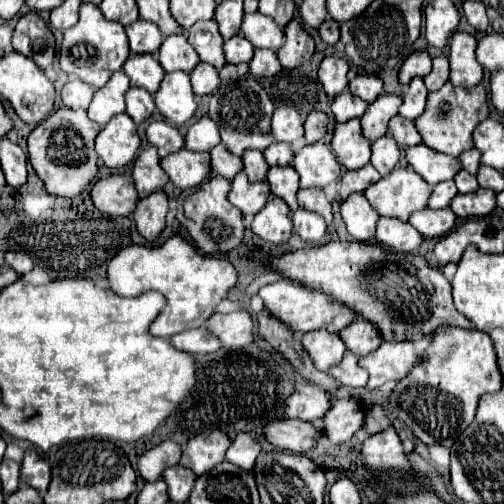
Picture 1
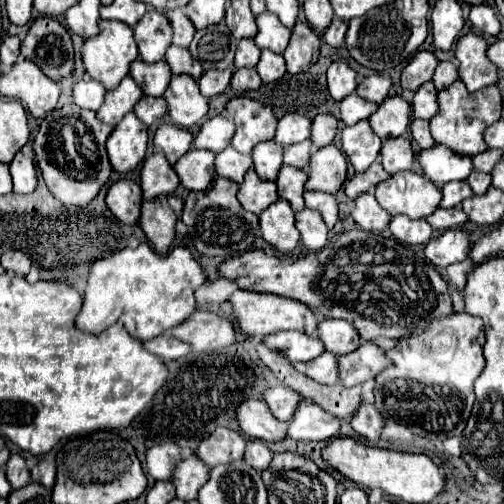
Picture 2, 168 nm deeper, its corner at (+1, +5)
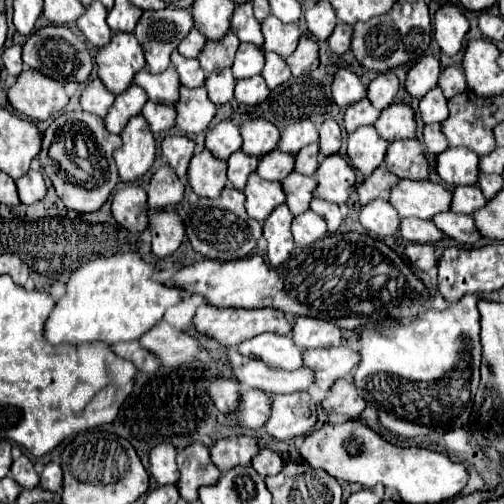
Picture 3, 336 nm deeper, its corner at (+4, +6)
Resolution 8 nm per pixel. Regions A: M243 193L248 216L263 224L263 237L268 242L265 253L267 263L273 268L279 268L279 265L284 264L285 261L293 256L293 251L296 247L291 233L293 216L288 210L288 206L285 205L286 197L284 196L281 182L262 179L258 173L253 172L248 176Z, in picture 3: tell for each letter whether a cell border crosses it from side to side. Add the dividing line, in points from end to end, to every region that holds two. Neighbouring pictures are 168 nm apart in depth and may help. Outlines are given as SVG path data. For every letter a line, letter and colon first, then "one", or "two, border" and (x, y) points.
A: two, border (284, 204), (278, 204), (267, 215), (263, 224)

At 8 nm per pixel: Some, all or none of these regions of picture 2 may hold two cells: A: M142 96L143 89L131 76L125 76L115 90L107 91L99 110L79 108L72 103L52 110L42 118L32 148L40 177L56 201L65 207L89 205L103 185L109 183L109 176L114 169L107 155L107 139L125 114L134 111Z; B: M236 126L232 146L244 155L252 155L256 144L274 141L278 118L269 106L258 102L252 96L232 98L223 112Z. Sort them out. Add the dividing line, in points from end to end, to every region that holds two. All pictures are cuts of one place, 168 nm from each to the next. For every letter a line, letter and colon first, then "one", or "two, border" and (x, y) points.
A: two, border (96, 111), (96, 115), (102, 121), (114, 126)
B: one

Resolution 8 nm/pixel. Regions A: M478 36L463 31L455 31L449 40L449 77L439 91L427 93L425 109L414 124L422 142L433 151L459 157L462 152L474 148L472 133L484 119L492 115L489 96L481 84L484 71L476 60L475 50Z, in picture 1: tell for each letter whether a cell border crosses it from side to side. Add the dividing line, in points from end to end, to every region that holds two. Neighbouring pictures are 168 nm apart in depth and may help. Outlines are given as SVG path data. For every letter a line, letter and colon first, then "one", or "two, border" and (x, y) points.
A: two, border (448, 82), (466, 87), (480, 84)

